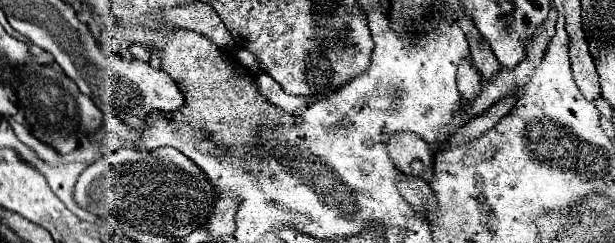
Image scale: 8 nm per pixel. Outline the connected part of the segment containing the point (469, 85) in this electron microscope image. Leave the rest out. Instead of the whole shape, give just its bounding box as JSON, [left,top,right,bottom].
[458,60,480,104]

